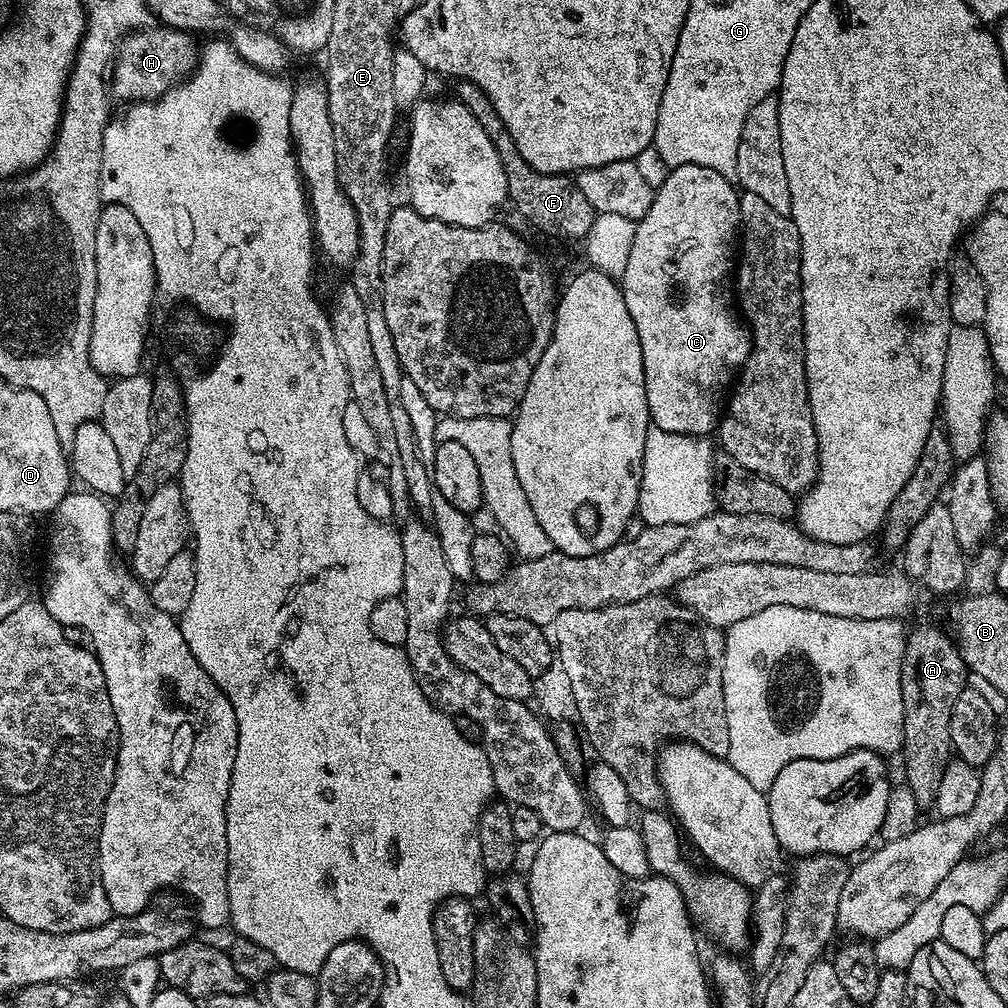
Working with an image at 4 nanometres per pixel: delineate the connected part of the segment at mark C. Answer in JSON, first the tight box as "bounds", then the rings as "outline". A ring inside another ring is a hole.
{"bounds":[618,164,752,436],"outline":[[[693,164],[669,171],[666,182],[655,189],[650,210],[637,223],[626,274],[619,277],[618,283],[624,291],[626,310],[630,310],[630,318],[634,318],[634,330],[638,330],[638,342],[642,346],[648,418],[662,430],[687,436],[715,433],[722,419],[726,393],[748,360],[752,334],[730,291],[734,261],[738,256],[739,226],[737,185],[722,178],[718,170]]]}

